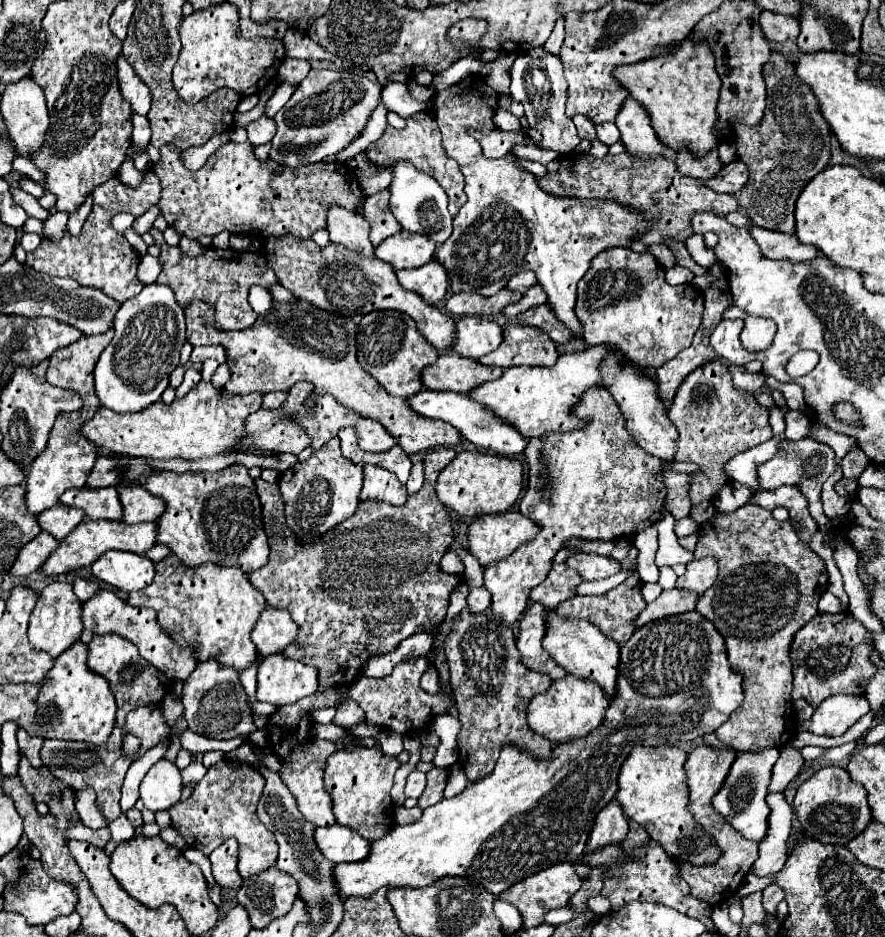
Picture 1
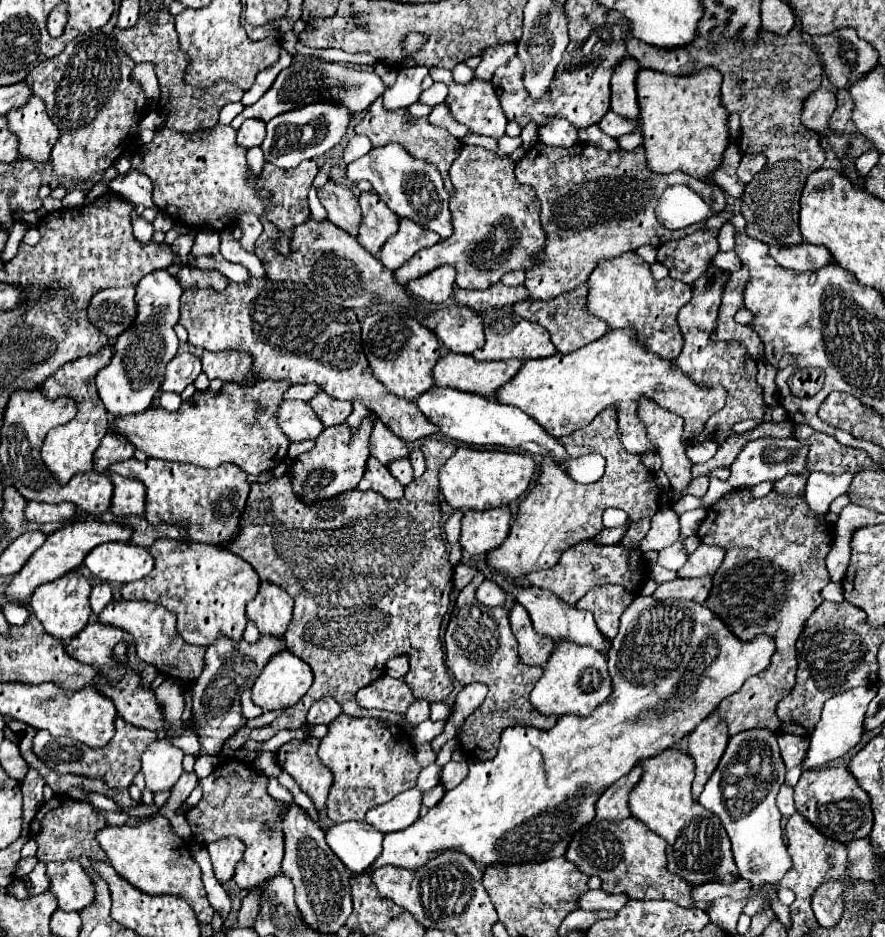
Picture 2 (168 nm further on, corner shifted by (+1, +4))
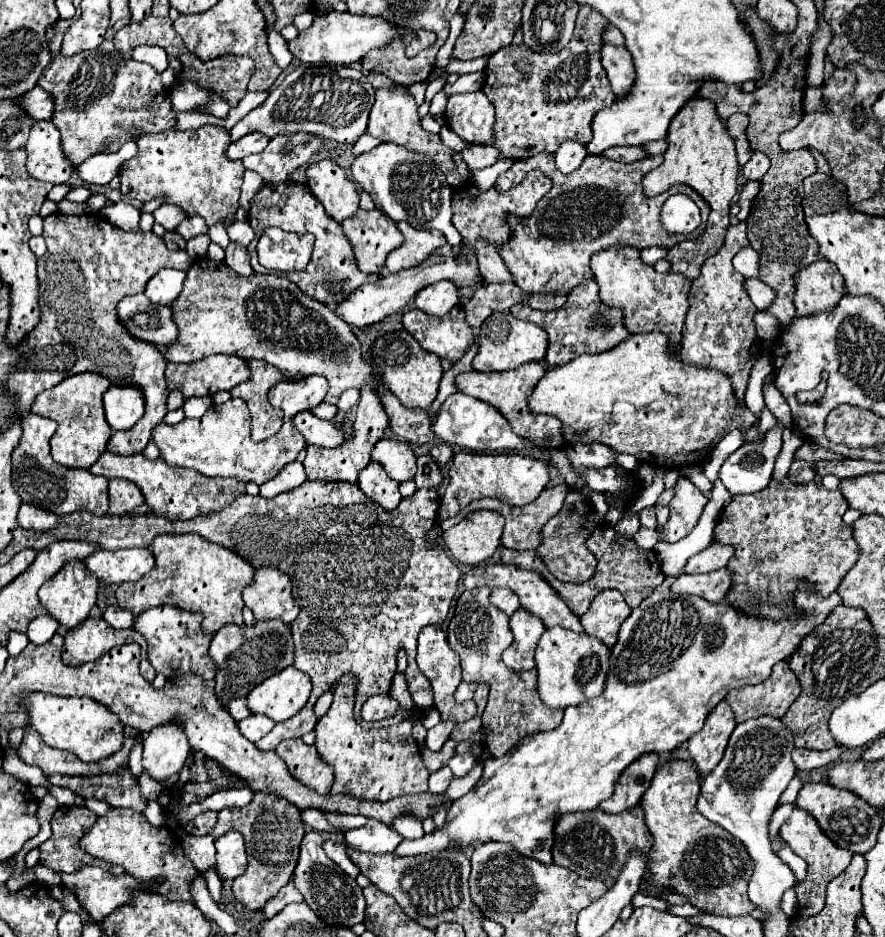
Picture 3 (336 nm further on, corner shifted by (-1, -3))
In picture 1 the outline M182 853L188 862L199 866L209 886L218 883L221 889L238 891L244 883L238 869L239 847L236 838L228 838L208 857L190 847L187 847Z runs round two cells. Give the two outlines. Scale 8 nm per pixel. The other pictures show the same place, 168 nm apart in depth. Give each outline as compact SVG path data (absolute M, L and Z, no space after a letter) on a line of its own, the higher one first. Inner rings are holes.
M228 838L224 844L213 850L210 859L212 875L221 889L238 891L244 879L239 874L239 847L236 838Z
M187 847L182 851L182 853L188 862L197 864L197 866L199 866L200 871L202 871L202 874L204 874L207 880L207 884L209 886L214 885L215 881L212 875L210 859L204 856L204 853L199 853L199 851L195 851L195 849L191 849L190 847Z

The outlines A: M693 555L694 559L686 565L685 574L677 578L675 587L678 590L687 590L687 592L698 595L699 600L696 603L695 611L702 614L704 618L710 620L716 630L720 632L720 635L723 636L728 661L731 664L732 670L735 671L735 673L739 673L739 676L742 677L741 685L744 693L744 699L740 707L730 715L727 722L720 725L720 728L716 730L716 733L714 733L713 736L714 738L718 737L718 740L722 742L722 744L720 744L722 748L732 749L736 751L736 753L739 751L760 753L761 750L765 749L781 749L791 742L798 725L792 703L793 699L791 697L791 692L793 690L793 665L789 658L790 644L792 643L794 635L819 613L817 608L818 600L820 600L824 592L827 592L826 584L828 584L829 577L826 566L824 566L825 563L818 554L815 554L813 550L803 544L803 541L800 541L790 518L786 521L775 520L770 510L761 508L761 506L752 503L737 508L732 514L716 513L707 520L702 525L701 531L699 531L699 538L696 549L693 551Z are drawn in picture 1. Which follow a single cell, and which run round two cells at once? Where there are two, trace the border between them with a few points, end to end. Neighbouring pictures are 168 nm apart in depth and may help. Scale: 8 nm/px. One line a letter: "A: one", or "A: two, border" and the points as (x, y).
A: two, border (694, 559), (711, 556), (716, 561), (718, 568), (713, 583), (699, 597)

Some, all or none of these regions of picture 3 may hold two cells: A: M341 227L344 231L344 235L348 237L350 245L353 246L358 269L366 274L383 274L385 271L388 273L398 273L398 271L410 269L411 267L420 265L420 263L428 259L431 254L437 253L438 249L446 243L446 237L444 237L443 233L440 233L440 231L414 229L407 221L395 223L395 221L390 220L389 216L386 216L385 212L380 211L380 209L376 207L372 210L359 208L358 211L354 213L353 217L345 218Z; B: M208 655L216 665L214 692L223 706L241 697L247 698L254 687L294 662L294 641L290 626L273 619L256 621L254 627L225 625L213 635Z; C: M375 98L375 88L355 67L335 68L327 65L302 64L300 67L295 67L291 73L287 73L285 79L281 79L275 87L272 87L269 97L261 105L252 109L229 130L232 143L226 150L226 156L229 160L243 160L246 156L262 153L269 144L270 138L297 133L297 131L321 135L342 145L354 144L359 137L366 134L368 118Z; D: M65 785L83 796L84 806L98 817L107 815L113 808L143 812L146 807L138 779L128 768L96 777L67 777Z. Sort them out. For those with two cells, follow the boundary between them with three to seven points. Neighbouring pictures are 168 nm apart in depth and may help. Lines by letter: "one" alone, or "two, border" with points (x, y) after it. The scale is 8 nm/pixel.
A: two, border (397, 223), (396, 227), (402, 234), (403, 239), (385, 258), (385, 270)
B: one
C: two, border (270, 137), (262, 132), (255, 131), (248, 132), (232, 142)
D: two, border (84, 798), (97, 798), (108, 802), (114, 807)

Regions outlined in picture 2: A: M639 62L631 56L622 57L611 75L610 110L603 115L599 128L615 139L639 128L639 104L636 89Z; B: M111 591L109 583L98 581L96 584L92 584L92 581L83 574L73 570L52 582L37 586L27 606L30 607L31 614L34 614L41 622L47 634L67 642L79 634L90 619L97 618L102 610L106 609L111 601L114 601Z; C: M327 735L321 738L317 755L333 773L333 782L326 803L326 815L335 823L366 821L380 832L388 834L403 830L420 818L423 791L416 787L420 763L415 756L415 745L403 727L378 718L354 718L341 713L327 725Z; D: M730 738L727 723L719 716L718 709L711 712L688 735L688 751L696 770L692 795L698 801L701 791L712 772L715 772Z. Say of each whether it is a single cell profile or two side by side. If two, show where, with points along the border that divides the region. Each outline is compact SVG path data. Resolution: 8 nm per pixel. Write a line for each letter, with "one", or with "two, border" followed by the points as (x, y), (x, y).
A: two, border (610, 108), (616, 113), (637, 121)
B: two, border (93, 584), (89, 594), (89, 604), (93, 617)
C: two, border (415, 787), (404, 789), (384, 803), (372, 807), (364, 815), (364, 820)
D: one

